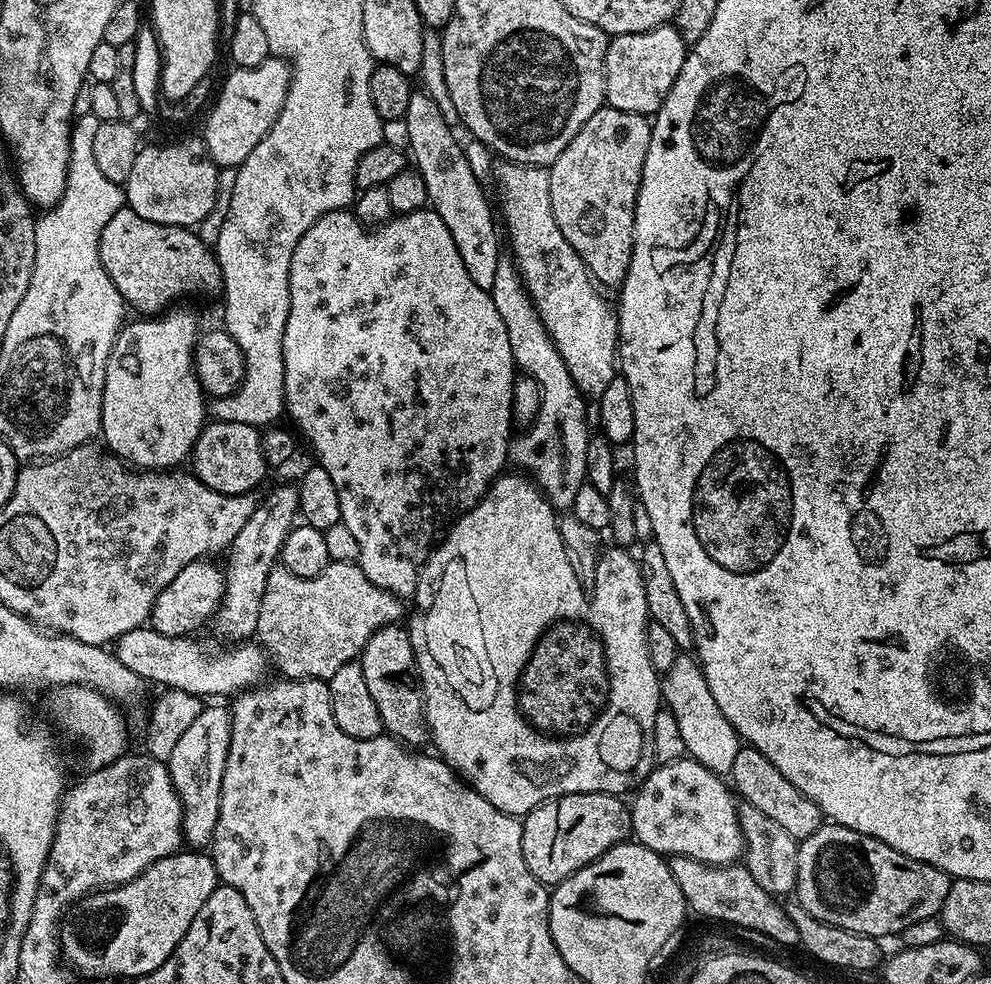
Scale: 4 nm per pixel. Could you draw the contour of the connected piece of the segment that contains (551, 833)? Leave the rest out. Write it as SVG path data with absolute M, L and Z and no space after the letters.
M579 792L557 796L533 808L523 817L520 829L528 873L545 886L555 886L591 860L598 859L608 848L621 843L632 827L629 809L622 801L604 792Z

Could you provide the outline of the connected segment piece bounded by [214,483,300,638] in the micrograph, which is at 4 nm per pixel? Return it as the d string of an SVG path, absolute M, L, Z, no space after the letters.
M280 484L269 490L265 500L261 499L257 503L246 526L242 526L242 530L238 530L238 534L233 537L228 568L226 564L224 601L214 617L215 623L220 623L221 630L232 636L230 638L256 636L258 614L269 591L268 579L277 567L282 542L286 542L286 536L297 523L299 510L297 485Z

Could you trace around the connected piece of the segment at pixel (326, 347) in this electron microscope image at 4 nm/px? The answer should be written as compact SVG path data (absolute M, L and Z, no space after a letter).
M428 206L419 208L417 212L399 215L375 230L365 230L351 211L327 212L318 218L318 222L314 222L314 226L310 226L310 230L306 230L306 234L302 234L302 238L298 238L298 246L294 246L294 258L290 258L288 285L290 314L282 334L284 406L287 415L296 419L295 427L302 436L304 431L305 438L320 455L319 467L330 474L338 490L338 503L342 505L340 523L354 533L354 538L358 538L358 563L366 578L395 596L415 597L416 578L442 529L455 521L457 516L470 511L487 491L488 485L501 473L504 459L507 461L510 456L510 437L513 435L512 387L516 384L518 369L510 346L510 334L506 334L506 322L502 322L502 314L498 314L498 306L494 306L491 291L481 288L470 278L446 223Z

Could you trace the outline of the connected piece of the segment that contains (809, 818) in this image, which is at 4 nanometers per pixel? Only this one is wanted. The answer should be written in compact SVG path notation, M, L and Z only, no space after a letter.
M737 747L730 784L735 795L744 804L754 806L754 810L762 810L766 818L778 822L778 826L782 826L782 830L786 830L786 834L790 834L797 842L817 832L825 823L826 817L820 807L810 798L806 798L806 794L802 794L802 790L798 790L798 786L794 786L790 778L783 776L782 770L778 770L778 766L774 766L774 762L770 762L770 758L766 758L766 754L762 754L757 748Z

